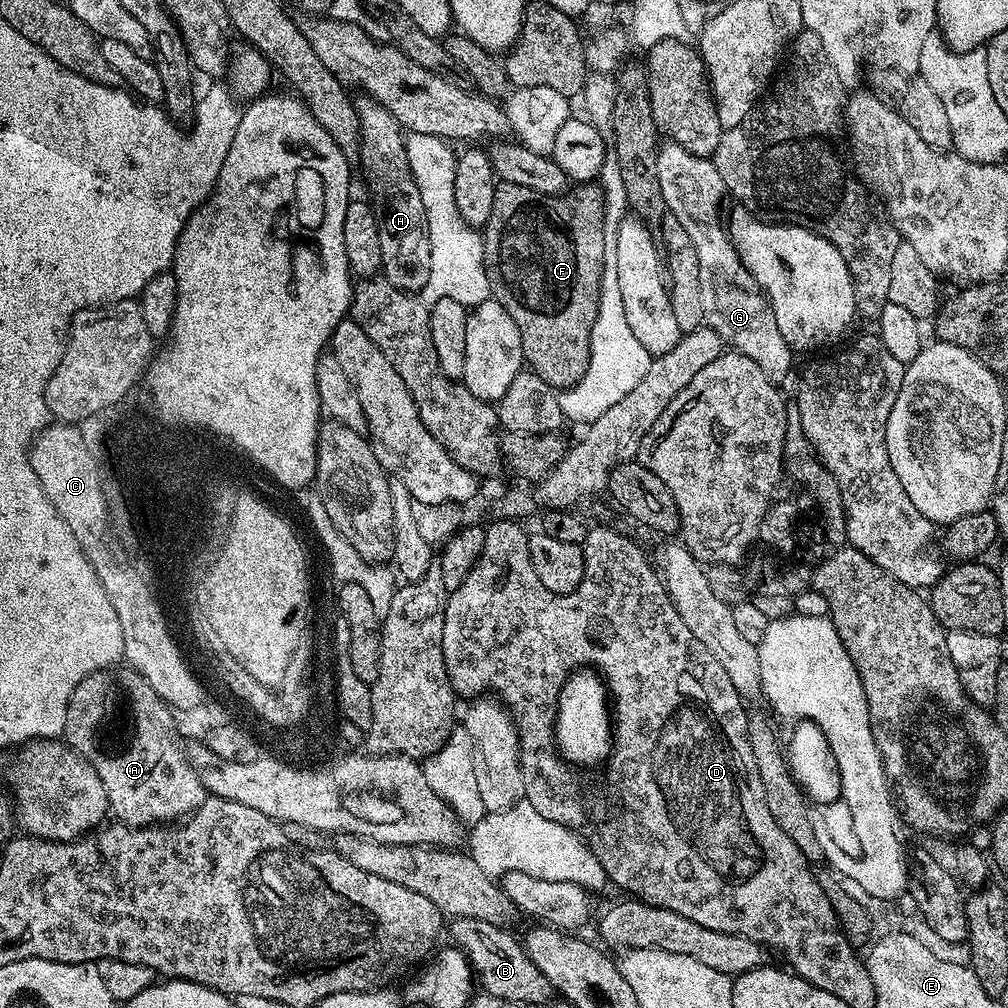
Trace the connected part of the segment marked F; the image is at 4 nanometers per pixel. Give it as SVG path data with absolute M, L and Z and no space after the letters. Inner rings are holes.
M497 183L494 194L494 210L490 210L490 218L484 224L482 235L484 238L484 269L486 278L492 287L491 295L504 307L506 314L514 318L514 326L518 326L518 334L522 334L522 350L524 351L524 363L531 371L538 374L550 385L551 388L563 390L572 388L580 381L582 374L586 372L588 359L590 358L590 342L592 341L592 327L598 314L600 305L600 279L604 273L604 196L596 186L580 186L573 196L561 194L559 196L543 196L541 192L518 186L517 184Z

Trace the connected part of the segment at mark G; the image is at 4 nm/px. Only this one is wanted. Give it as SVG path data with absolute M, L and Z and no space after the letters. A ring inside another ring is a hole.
M675 142L659 145L656 165L665 209L682 222L686 234L690 234L690 242L694 242L694 254L698 254L698 286L702 289L704 324L713 328L729 349L754 358L772 381L780 382L792 368L794 352L778 330L768 297L757 288L728 238L722 212L720 216L720 203L724 196L726 200L722 174L718 174L709 157L690 154L690 150Z

